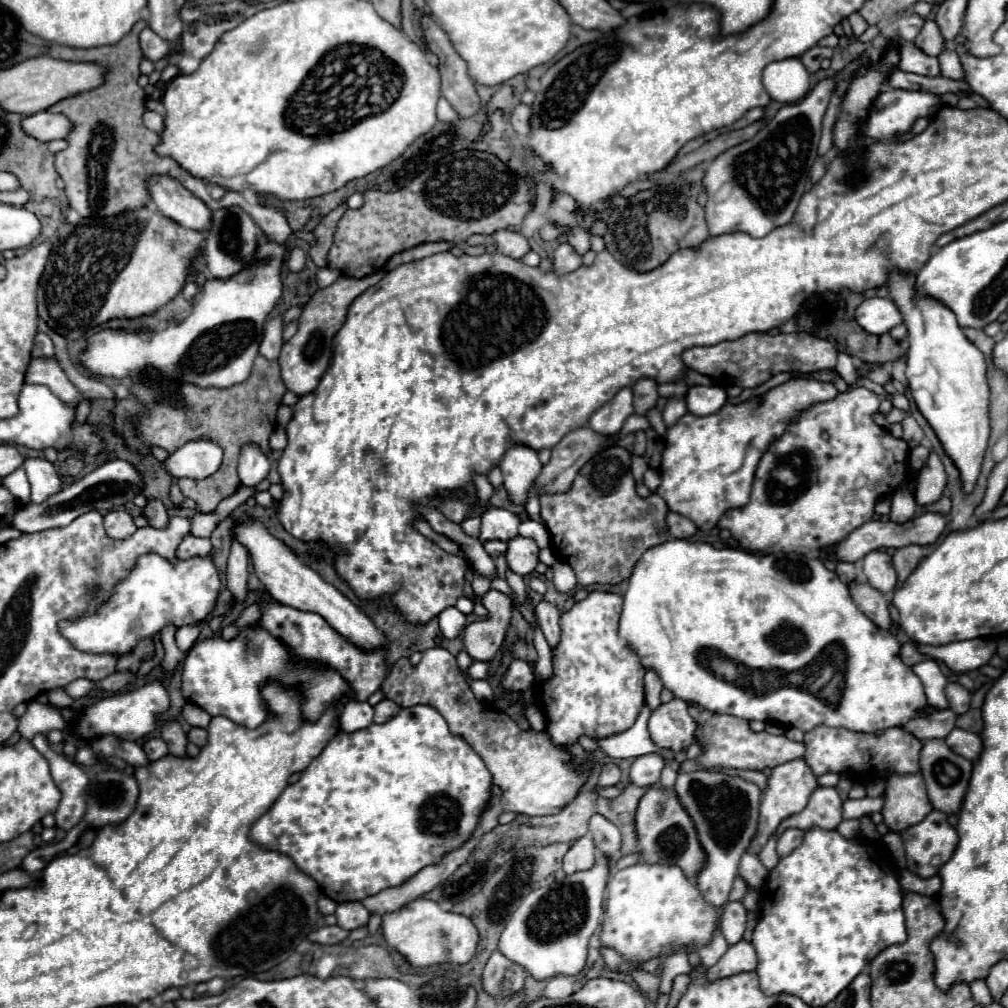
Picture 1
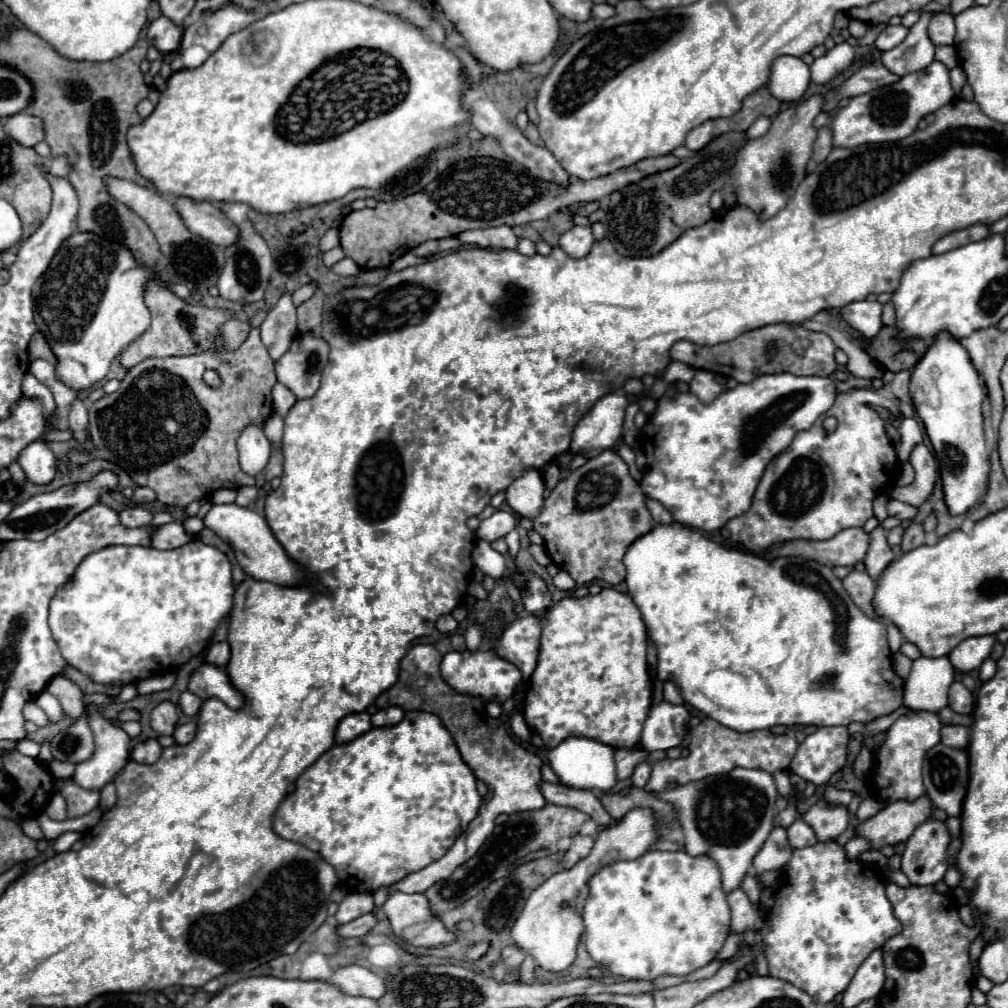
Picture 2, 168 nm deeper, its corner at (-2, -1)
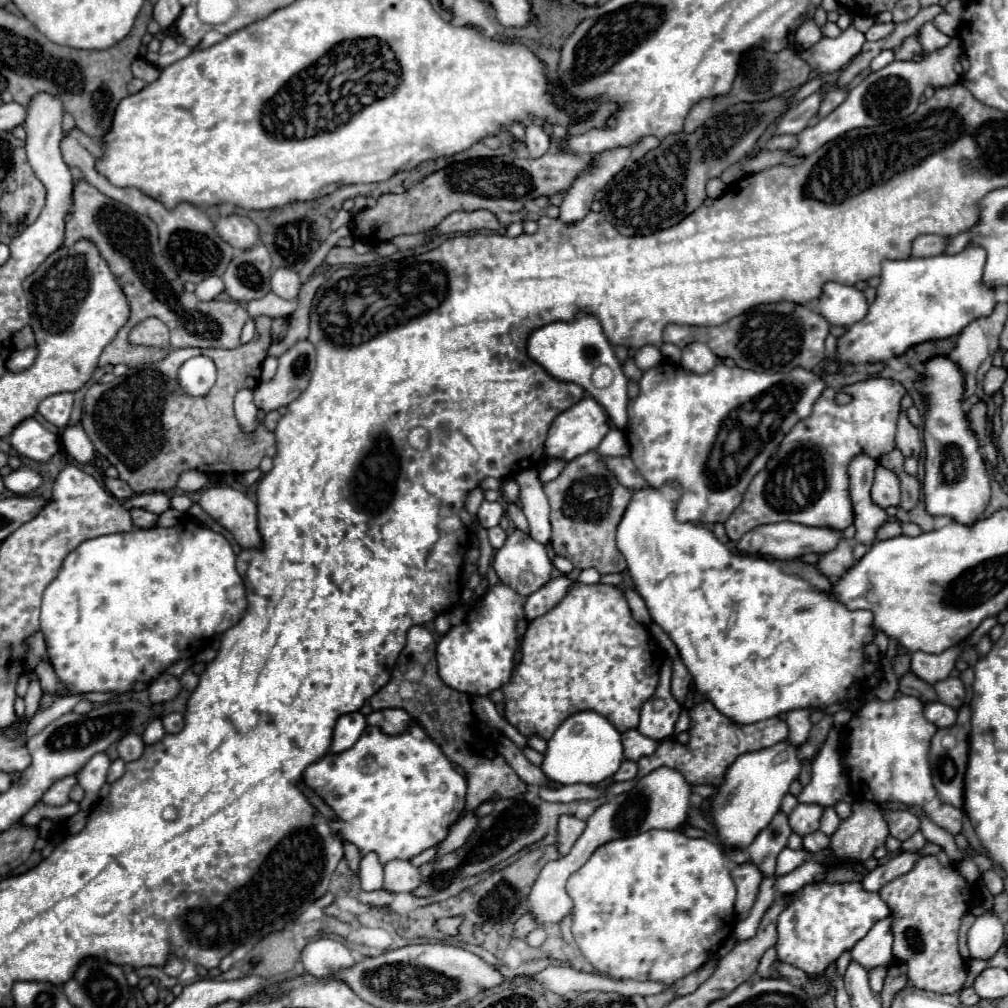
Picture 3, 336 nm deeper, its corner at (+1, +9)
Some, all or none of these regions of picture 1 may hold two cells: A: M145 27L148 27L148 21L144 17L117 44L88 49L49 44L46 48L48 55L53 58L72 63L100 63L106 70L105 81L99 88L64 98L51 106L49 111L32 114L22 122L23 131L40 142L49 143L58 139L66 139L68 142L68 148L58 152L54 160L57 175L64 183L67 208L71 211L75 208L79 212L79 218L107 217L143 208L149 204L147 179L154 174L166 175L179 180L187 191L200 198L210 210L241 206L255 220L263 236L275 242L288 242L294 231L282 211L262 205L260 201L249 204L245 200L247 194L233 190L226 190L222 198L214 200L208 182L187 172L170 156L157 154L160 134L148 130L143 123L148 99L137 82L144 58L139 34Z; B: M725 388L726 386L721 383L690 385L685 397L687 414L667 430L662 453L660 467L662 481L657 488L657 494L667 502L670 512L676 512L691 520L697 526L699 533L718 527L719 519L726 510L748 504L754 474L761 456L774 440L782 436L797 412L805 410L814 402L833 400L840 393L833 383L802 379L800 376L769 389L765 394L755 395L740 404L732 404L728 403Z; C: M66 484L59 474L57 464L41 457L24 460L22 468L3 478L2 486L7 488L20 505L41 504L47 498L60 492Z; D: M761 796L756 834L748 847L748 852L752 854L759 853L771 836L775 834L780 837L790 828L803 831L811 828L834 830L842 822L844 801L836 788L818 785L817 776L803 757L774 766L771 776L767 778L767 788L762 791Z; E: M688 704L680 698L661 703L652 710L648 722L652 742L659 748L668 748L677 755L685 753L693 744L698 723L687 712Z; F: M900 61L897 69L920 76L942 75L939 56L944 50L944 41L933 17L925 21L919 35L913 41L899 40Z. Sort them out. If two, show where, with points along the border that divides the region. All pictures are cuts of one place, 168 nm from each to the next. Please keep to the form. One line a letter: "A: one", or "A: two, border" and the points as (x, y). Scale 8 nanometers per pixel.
A: two, border (49, 111), (62, 113), (73, 125), (66, 138)
B: two, border (728, 403), (715, 413), (709, 415), (697, 416), (689, 412), (687, 413)
C: two, border (22, 467), (29, 484), (30, 502)
D: two, border (818, 785), (810, 794), (806, 804), (799, 811), (788, 815), (778, 824), (775, 833)
E: one
F: two, border (910, 42), (928, 55), (935, 57)

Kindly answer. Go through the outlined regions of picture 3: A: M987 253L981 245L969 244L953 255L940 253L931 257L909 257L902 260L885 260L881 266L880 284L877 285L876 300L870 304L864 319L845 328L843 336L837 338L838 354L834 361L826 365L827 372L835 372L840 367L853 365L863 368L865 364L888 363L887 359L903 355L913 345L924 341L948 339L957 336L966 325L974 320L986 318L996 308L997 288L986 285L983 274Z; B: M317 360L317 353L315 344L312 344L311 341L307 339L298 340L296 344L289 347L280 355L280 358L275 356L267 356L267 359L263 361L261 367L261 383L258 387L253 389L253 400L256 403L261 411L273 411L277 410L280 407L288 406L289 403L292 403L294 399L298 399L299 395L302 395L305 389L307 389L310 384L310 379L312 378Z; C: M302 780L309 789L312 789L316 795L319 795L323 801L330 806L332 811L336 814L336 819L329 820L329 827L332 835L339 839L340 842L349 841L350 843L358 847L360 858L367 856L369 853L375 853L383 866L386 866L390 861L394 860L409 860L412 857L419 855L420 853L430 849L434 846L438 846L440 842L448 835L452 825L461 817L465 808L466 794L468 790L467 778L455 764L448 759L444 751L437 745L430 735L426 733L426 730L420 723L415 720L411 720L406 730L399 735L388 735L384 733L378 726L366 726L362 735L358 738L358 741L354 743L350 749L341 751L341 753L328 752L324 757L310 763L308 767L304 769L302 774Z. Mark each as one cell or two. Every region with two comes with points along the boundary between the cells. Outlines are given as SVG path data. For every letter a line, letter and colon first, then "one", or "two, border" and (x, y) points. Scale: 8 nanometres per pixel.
A: one
B: two, border (279, 358), (275, 375), (270, 380), (261, 382)
C: one

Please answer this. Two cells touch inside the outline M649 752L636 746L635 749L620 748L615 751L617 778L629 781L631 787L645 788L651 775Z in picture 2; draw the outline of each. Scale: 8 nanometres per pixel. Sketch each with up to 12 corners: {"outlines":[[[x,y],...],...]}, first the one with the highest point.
{"outlines":[[[641,746],[615,751],[617,778],[629,781],[634,769],[650,762]],[[642,762],[629,778],[631,787],[645,788],[651,763]]]}

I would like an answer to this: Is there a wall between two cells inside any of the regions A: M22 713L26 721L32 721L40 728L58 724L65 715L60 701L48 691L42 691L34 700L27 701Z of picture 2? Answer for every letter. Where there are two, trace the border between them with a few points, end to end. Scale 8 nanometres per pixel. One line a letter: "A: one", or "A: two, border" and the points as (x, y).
A: two, border (34, 699), (34, 703), (44, 713), (49, 724)

